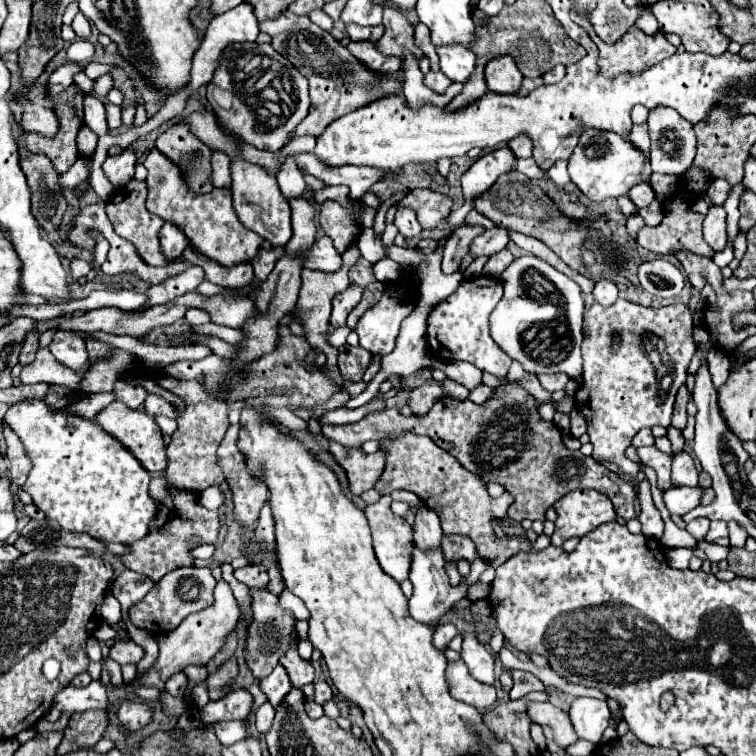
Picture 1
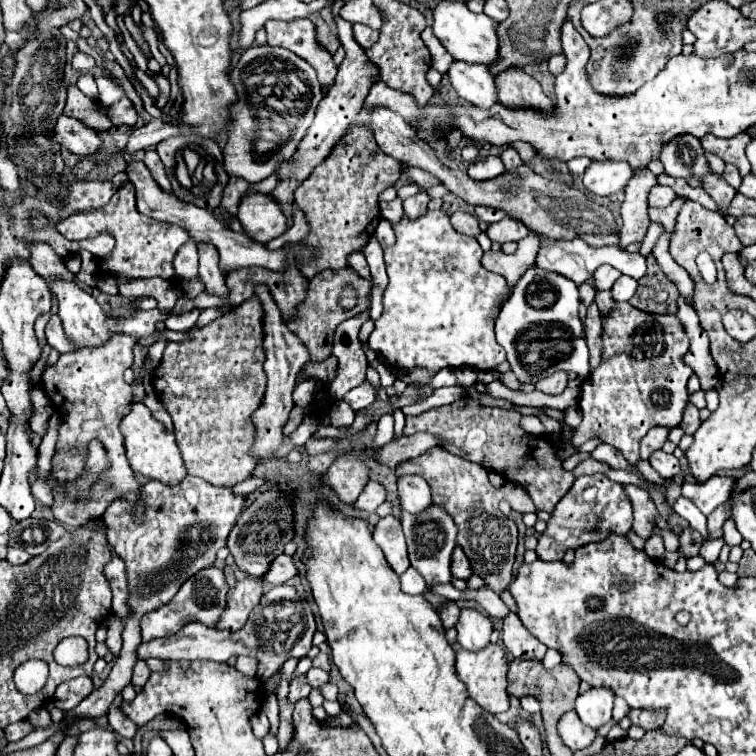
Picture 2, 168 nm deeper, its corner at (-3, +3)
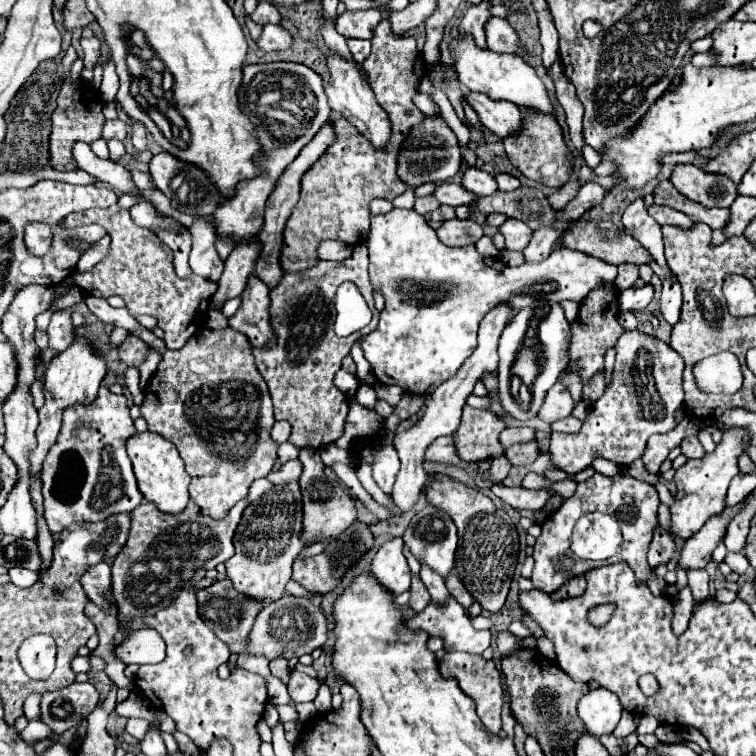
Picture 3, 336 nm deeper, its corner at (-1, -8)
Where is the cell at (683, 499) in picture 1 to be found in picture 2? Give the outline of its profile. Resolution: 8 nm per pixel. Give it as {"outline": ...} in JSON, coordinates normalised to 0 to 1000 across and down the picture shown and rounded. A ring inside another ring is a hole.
{"outline":[[[940,630],[940,635],[935,635],[935,640],[919,640],[919,635],[914,635],[914,638],[903,640],[901,653],[909,661],[914,661],[935,683],[948,669],[962,664],[970,638],[972,638],[972,632],[951,632],[951,630]]]}

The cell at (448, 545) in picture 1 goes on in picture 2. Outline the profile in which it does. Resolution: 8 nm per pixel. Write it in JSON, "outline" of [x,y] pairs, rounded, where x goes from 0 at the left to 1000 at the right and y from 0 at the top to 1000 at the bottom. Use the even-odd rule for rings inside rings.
{"outline":[[[607,722],[599,728],[597,757],[599,757],[599,762],[602,762],[602,765],[612,765],[612,767],[618,767],[618,765],[623,762],[623,746],[620,746],[620,741],[618,741],[615,730],[612,730]]]}

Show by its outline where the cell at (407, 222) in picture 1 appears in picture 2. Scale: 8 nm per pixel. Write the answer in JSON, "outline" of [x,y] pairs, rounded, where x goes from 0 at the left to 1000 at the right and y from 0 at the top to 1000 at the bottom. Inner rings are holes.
{"outline":[[[554,254],[554,257],[544,259],[544,262],[538,262],[538,265],[533,267],[536,286],[538,286],[541,291],[552,291],[554,286],[560,286],[560,280],[565,280],[565,267],[567,267],[567,265],[570,265],[570,262],[567,262],[562,254]]]}

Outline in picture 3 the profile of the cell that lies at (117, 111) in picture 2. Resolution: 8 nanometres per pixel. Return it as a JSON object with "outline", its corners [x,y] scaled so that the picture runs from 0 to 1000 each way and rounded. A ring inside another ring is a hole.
{"outline":[[[160,157],[142,160],[139,168],[136,168],[134,181],[136,181],[139,187],[144,187],[144,184],[157,184],[157,187],[163,187],[163,184],[168,181],[168,165],[165,165],[165,160],[160,160]]]}

